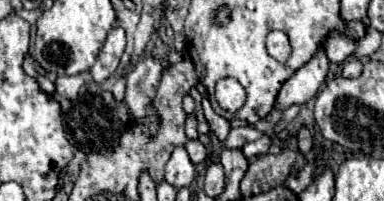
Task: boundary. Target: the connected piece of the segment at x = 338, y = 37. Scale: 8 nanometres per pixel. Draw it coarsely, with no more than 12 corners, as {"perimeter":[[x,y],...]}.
{"perimeter":[[333,30],[325,44],[331,62],[345,62],[359,40]]}

